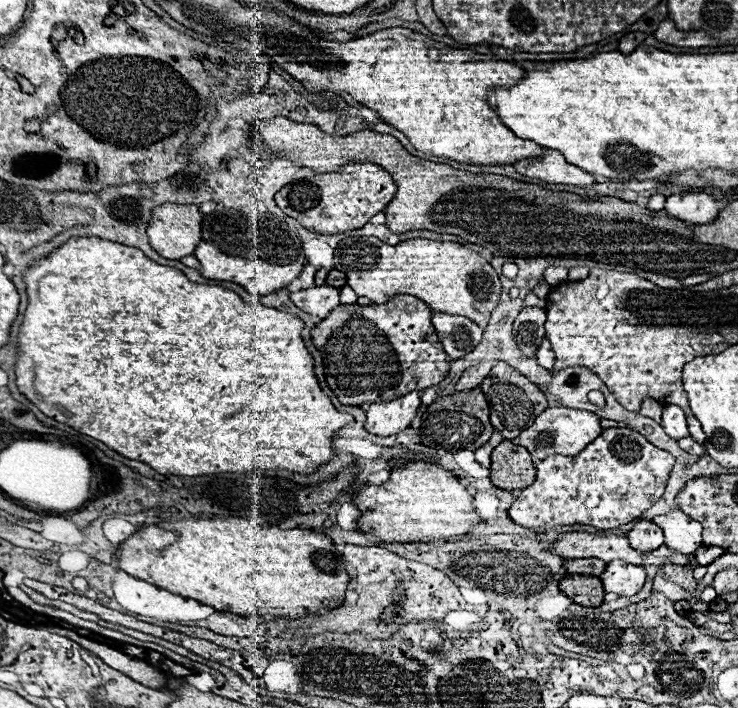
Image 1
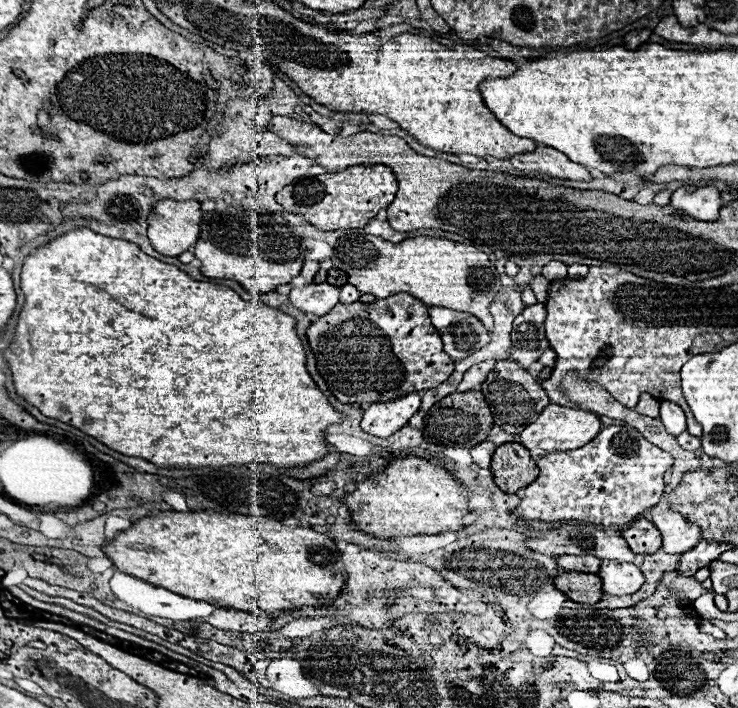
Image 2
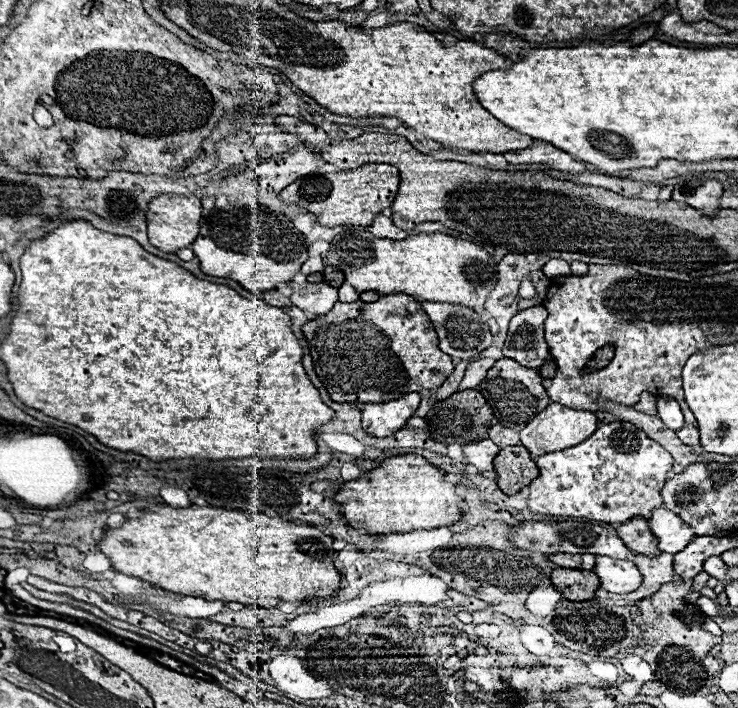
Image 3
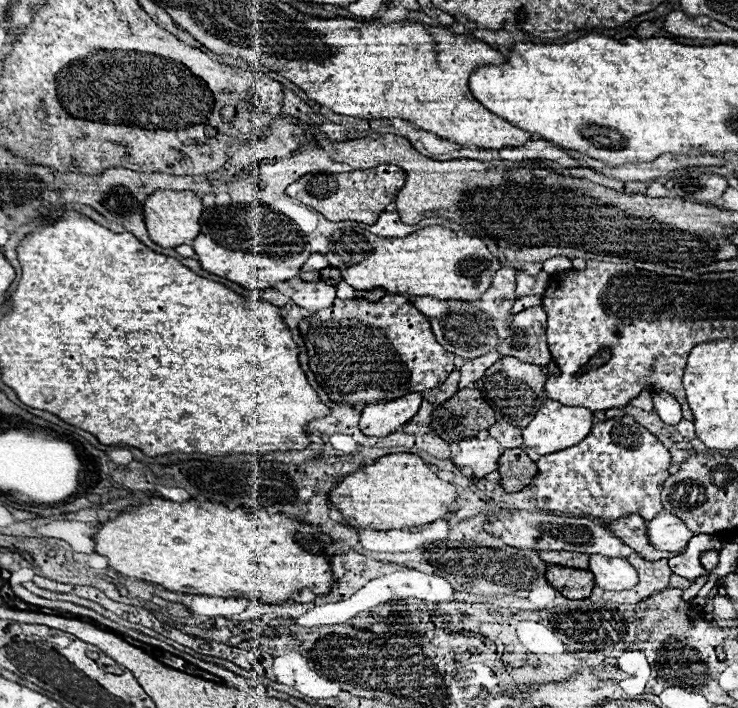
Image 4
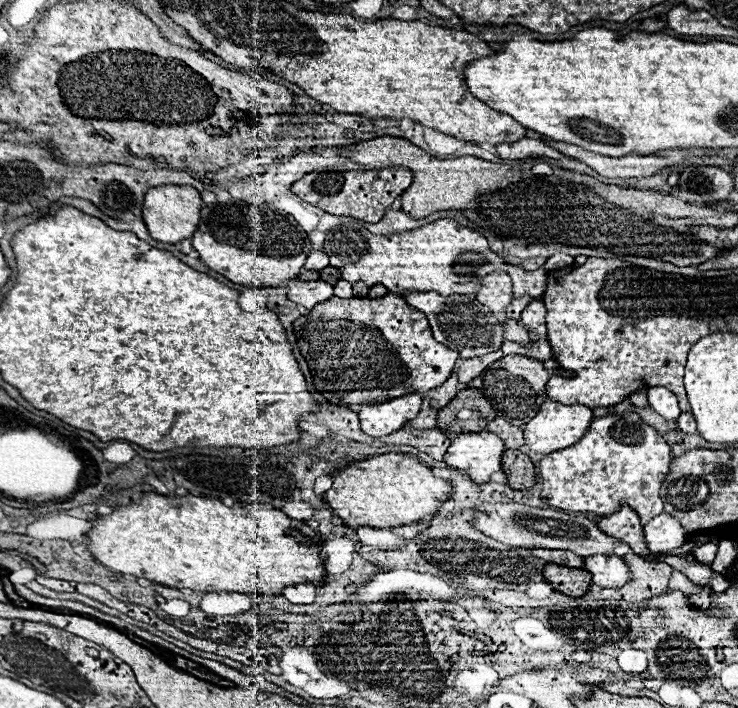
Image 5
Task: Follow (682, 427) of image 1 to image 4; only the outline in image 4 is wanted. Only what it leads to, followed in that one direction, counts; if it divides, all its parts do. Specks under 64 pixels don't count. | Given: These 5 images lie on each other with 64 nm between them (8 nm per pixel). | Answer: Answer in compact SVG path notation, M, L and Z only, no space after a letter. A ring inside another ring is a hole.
M654 392L652 400L654 400L654 410L662 418L664 424L668 424L668 426L680 424L682 412L680 412L680 404L676 402L674 396L670 396L666 392Z

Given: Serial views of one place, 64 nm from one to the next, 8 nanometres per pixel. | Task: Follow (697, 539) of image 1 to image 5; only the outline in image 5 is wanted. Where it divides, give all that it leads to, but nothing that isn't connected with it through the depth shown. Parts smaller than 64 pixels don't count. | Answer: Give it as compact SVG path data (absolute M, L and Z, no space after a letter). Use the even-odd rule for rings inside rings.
M662 512L660 516L644 524L644 538L652 552L668 552L686 544L688 532L674 516Z

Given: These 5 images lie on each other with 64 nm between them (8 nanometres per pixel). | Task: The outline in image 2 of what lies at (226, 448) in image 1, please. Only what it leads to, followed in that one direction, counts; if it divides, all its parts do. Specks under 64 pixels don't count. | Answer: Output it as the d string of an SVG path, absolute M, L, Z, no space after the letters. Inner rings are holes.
M88 228L66 232L64 236L48 242L24 260L22 292L26 294L26 302L18 318L14 344L6 354L6 360L10 360L10 370L14 374L16 392L32 406L36 406L44 416L70 424L124 456L148 460L158 468L196 470L208 466L216 470L222 466L246 466L252 462L264 462L278 468L304 468L306 464L316 462L328 454L324 432L330 424L338 424L344 420L344 416L340 416L340 412L330 406L326 396L318 390L312 376L308 374L306 352L302 340L296 334L296 320L292 316L260 301L242 300L234 290L226 286L196 282L176 266L146 256L132 242L108 238Z

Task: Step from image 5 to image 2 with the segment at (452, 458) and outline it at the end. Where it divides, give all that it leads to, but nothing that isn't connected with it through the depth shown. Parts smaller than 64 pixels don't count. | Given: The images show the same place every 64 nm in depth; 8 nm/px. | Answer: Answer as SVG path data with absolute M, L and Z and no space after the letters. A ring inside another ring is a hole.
M482 442L482 444L474 446L474 448L470 450L474 462L476 462L480 468L490 468L490 460L492 460L494 448L496 448L496 446L494 446L492 442Z

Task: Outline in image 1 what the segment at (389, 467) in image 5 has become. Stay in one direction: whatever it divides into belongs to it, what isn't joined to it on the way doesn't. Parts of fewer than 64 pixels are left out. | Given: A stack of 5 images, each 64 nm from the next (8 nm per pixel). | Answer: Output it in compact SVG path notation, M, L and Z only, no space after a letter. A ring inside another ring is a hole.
M410 462L410 464L404 464L402 468L394 470L390 474L390 480L384 482L382 486L366 484L356 494L354 504L362 512L362 516L358 520L358 528L364 534L372 534L380 542L408 544L408 542L422 542L424 538L448 540L452 536L462 536L462 534L472 532L472 528L476 524L480 524L480 516L476 514L472 500L474 500L474 496L466 490L466 486L456 476L452 476L452 472L448 472L436 464L428 464L428 462Z

